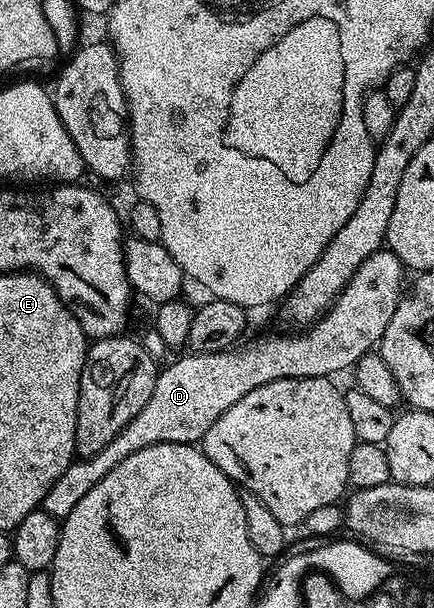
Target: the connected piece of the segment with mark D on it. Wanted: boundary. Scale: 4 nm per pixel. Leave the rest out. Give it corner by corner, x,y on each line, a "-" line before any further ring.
390,248
378,250
353,272
322,318
302,332
267,334
256,342
244,341
230,350
204,354
187,352
184,358
167,367
164,365
153,384
153,393
145,400
145,408
141,408
101,452
72,460
69,468
57,476
53,488
45,492
41,508
54,518
67,518
88,494
89,488
93,488
97,480
105,480
121,460
133,456
133,452
141,452
141,448
162,442
198,443
205,432
213,428
213,420
217,420
221,412
233,408
241,396
249,396
249,392
261,388
261,384
286,378
331,378
338,370
350,371
363,354
372,353
383,339
405,290
403,274
404,264

